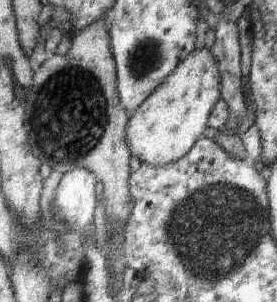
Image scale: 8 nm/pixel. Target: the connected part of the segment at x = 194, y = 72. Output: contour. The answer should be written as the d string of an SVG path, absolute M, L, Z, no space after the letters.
M206 47L194 49L166 80L134 111L126 125L126 142L141 163L160 168L181 159L208 127L208 117L220 99L220 73Z

